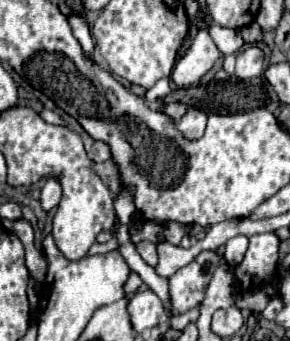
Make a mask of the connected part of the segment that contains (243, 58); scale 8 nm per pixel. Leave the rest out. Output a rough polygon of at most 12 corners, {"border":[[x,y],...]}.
{"border":[[256,44],[238,52],[236,78],[260,76],[264,52]]}

